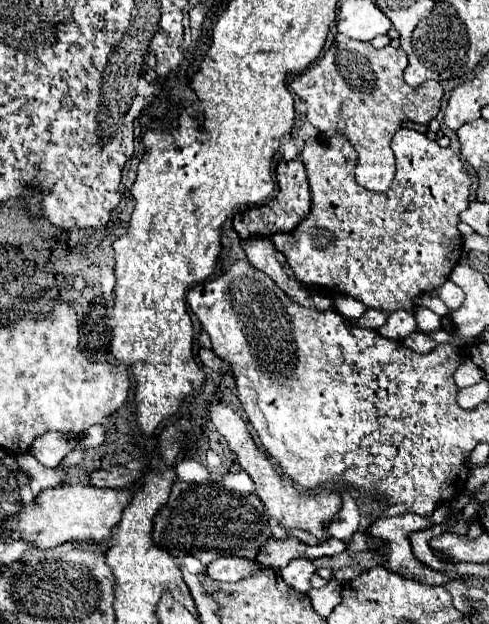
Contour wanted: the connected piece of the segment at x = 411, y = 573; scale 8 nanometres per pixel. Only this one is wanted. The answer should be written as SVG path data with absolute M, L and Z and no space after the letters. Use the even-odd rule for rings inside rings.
M441 504L437 508L437 512L429 518L421 518L421 516L415 516L415 514L401 514L401 516L391 516L391 518L379 518L373 526L369 526L369 534L375 536L375 538L385 538L385 546L381 546L379 550L387 556L387 562L385 562L385 568L393 570L395 574L401 574L405 578L411 578L411 580L417 580L417 582L425 582L429 586L445 586L445 574L443 572L437 572L429 566L425 566L423 562L419 562L415 556L413 556L413 550L411 550L411 544L407 540L407 536L415 530L421 530L425 528L425 524L441 524L447 516L447 504Z

